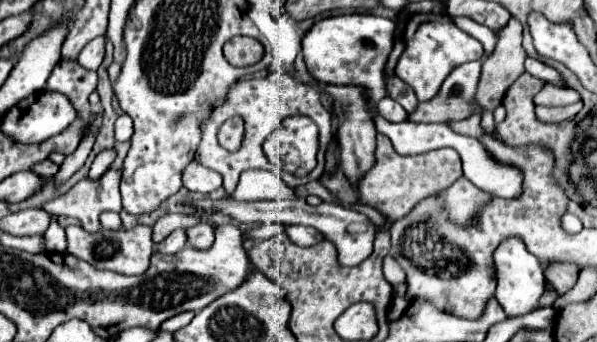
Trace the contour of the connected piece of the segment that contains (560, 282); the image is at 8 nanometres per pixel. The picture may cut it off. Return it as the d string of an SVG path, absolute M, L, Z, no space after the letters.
M554 263L546 269L544 275L551 281L559 296L563 296L576 284L579 272L575 265Z

